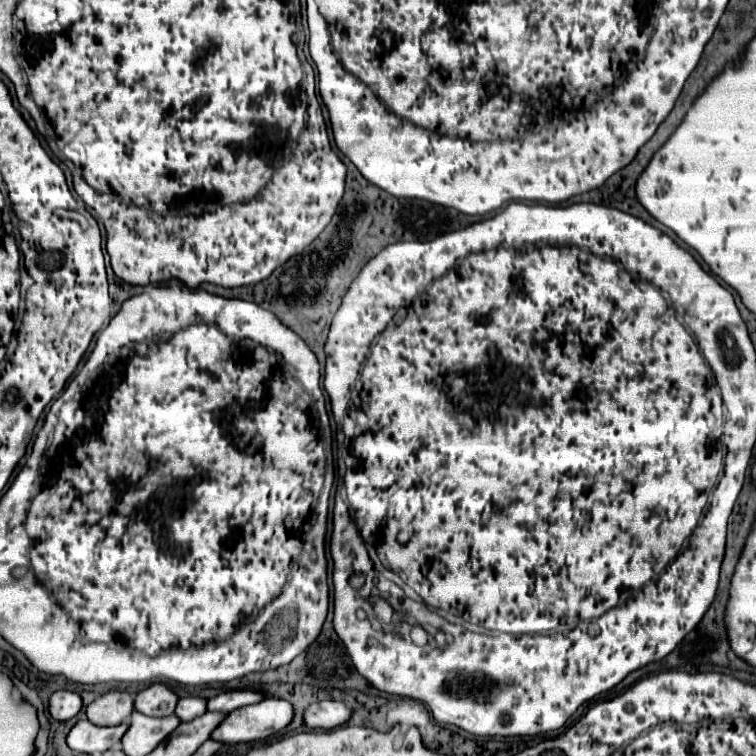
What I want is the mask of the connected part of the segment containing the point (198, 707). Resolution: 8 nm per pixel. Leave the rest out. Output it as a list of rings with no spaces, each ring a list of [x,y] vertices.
[[[181,698],[177,702],[177,708],[175,708],[175,716],[181,720],[181,722],[189,722],[197,716],[205,714],[205,700],[203,698]]]

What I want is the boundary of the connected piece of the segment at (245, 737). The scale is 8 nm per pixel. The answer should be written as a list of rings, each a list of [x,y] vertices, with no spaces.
[[[261,700],[251,706],[229,712],[223,722],[213,730],[211,740],[221,744],[253,742],[267,738],[285,728],[293,718],[293,708],[287,700]]]

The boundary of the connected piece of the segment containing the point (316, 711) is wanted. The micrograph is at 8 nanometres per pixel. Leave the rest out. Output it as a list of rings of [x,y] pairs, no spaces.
[[[315,702],[307,706],[303,714],[303,722],[309,728],[335,728],[349,720],[351,708],[347,708],[343,702]]]

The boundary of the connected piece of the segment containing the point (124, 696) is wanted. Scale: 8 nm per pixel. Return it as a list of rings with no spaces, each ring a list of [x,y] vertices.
[[[111,690],[91,702],[85,710],[87,720],[97,726],[117,726],[125,724],[133,712],[133,700],[127,692]]]

